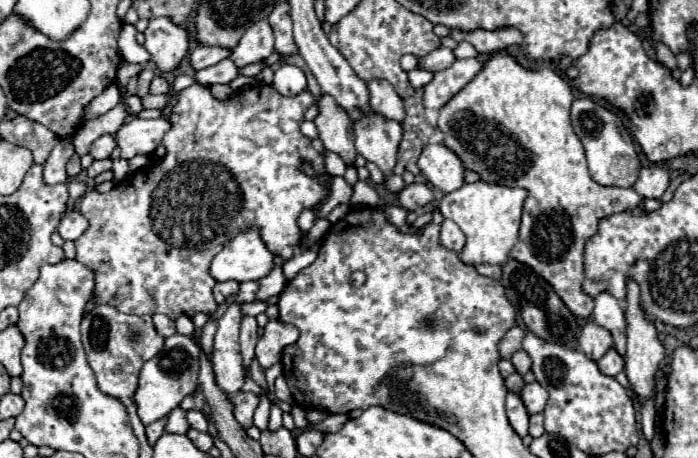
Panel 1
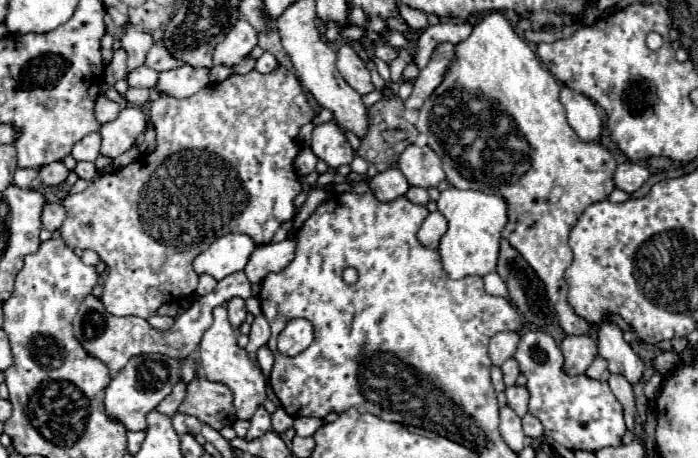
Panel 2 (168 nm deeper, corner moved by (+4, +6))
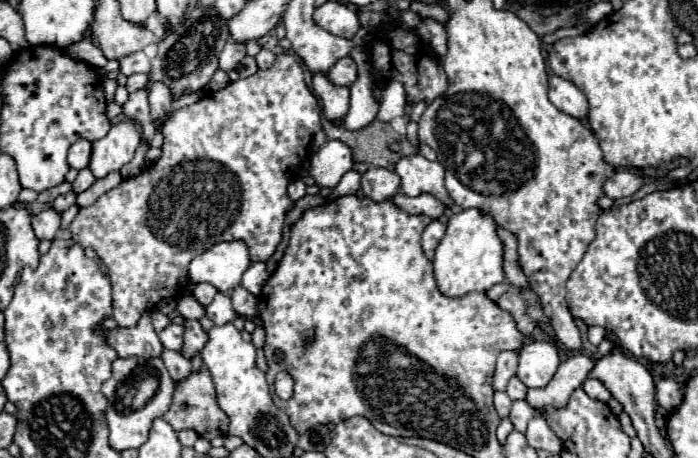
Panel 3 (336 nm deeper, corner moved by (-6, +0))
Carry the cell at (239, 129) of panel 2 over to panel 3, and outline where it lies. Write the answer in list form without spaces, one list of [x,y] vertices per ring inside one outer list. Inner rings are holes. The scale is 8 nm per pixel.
[[[278,54],[274,60],[274,66],[270,70],[258,70],[254,76],[244,78],[244,80],[234,80],[230,82],[226,88],[218,90],[218,92],[210,92],[206,96],[202,96],[196,104],[190,104],[186,108],[176,110],[170,120],[164,124],[162,134],[164,134],[164,146],[162,146],[162,156],[148,164],[138,176],[134,178],[126,178],[122,180],[116,188],[112,188],[110,192],[106,192],[104,196],[98,198],[98,202],[80,208],[80,212],[76,214],[76,218],[72,220],[72,224],[68,226],[72,232],[72,240],[78,242],[82,248],[92,248],[96,252],[96,256],[108,266],[110,272],[110,282],[112,282],[112,298],[114,298],[114,312],[112,318],[116,320],[118,326],[136,326],[138,320],[142,318],[142,314],[156,310],[156,306],[162,300],[178,300],[182,298],[182,292],[186,290],[186,282],[190,280],[186,270],[190,266],[190,262],[210,250],[210,246],[216,246],[218,242],[228,242],[228,240],[244,240],[248,244],[250,250],[250,258],[252,262],[260,262],[260,260],[268,260],[276,246],[282,240],[282,226],[284,226],[284,218],[286,214],[294,208],[294,200],[288,196],[288,184],[290,180],[296,176],[296,170],[300,168],[300,164],[308,158],[308,146],[312,142],[314,132],[318,132],[322,128],[322,110],[318,106],[316,96],[308,90],[306,82],[304,82],[304,74],[300,64],[296,62],[294,56],[288,54]]]

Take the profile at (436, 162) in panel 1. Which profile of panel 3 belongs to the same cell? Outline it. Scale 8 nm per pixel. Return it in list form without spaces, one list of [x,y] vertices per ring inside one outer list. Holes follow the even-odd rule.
[[[422,154],[406,156],[398,162],[396,170],[402,178],[400,190],[408,196],[420,196],[422,192],[436,196],[446,206],[452,204],[446,188],[444,188],[444,166],[438,160],[428,160]]]

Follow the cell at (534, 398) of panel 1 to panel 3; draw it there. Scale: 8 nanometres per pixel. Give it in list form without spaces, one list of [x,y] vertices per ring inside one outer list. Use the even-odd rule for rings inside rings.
[[[518,400],[518,402],[514,402],[514,404],[512,404],[510,420],[512,420],[512,424],[514,424],[514,428],[516,428],[516,430],[524,432],[524,430],[526,430],[528,420],[530,420],[534,414],[536,414],[536,410],[534,410],[526,400]]]

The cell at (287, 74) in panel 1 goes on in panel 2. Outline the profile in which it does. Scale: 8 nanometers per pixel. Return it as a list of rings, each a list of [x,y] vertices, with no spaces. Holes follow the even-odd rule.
[[[264,52],[258,60],[256,60],[256,70],[258,72],[272,72],[272,68],[276,68],[278,60],[270,54],[270,52]]]

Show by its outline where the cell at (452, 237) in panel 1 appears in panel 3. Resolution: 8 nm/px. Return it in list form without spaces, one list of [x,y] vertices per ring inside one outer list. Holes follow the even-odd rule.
[[[432,220],[430,226],[424,230],[424,234],[422,234],[422,248],[424,248],[424,254],[428,258],[432,258],[438,242],[444,236],[444,232],[446,232],[446,226],[442,222],[438,222],[438,220]]]

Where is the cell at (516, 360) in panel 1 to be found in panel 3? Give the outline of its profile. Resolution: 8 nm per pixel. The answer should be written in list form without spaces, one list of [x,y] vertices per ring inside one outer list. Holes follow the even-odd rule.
[[[518,376],[510,378],[508,388],[506,388],[506,392],[508,392],[508,396],[510,396],[512,400],[524,400],[524,398],[526,398],[526,390],[528,390],[528,388],[520,382]]]

